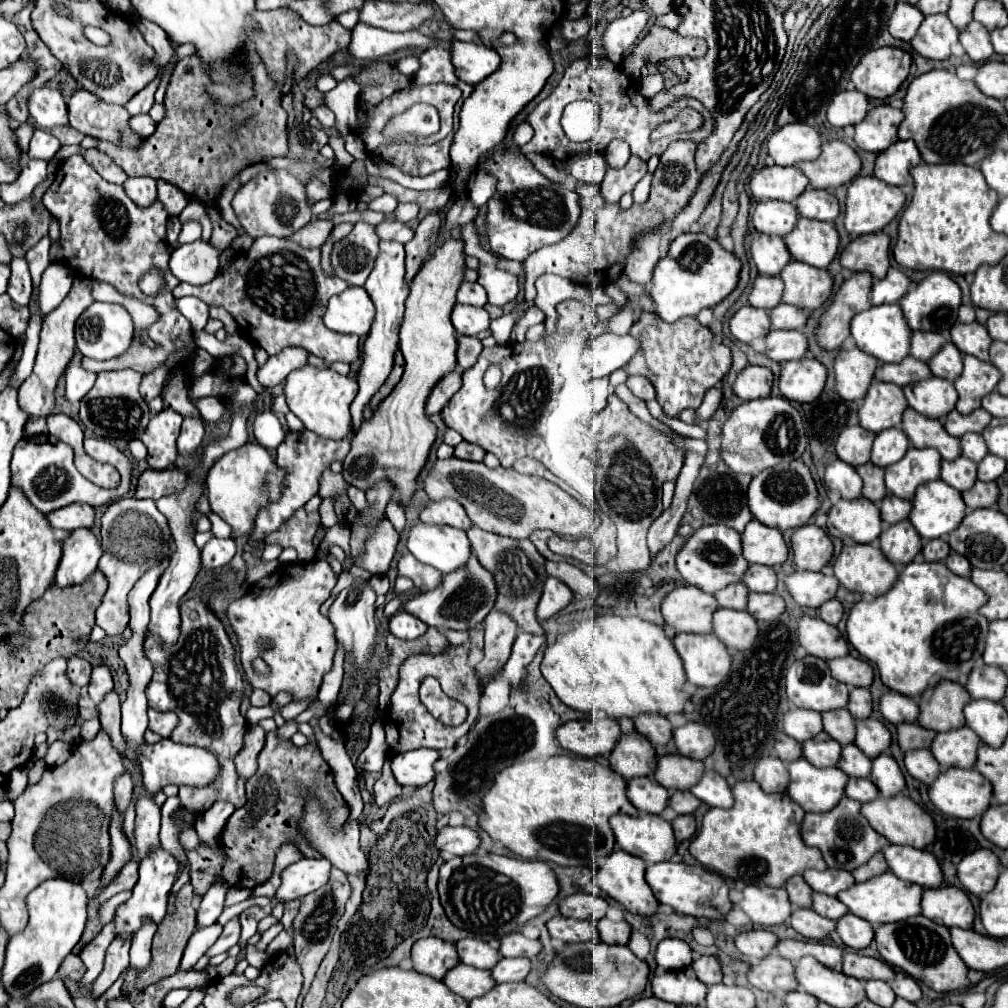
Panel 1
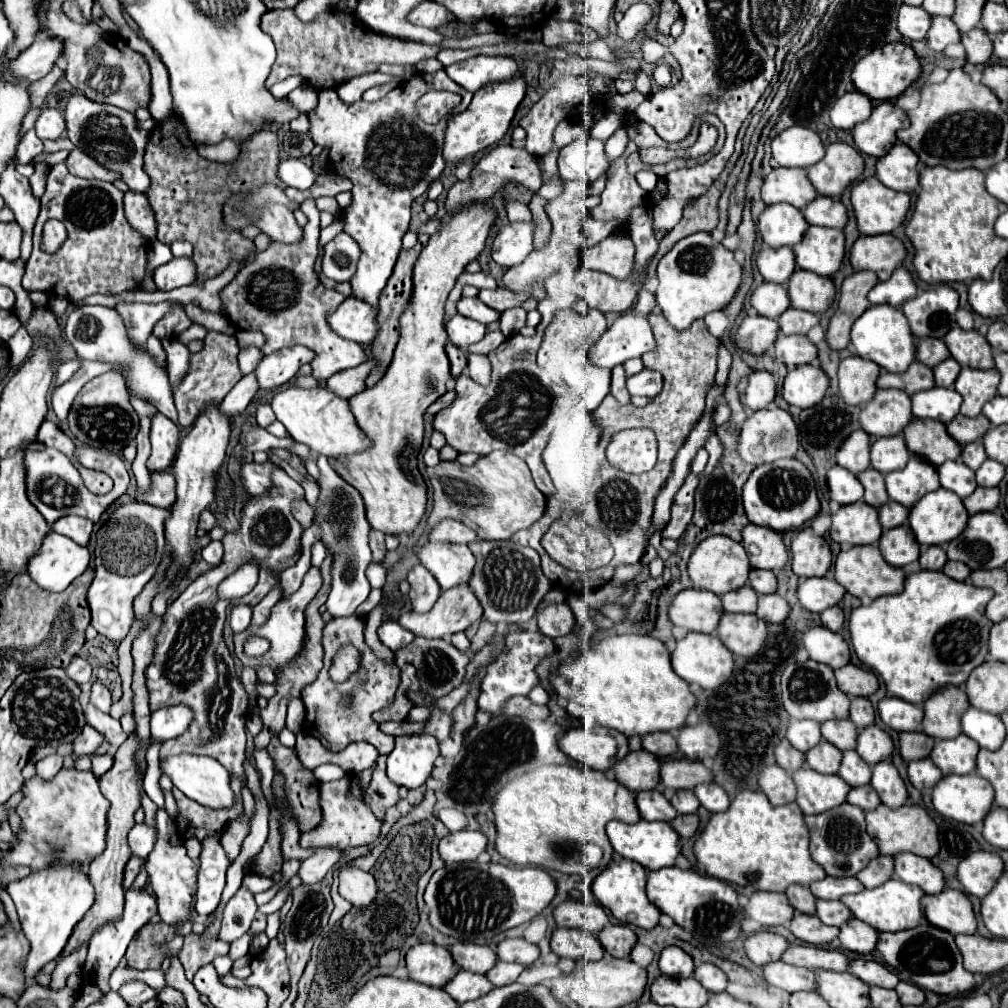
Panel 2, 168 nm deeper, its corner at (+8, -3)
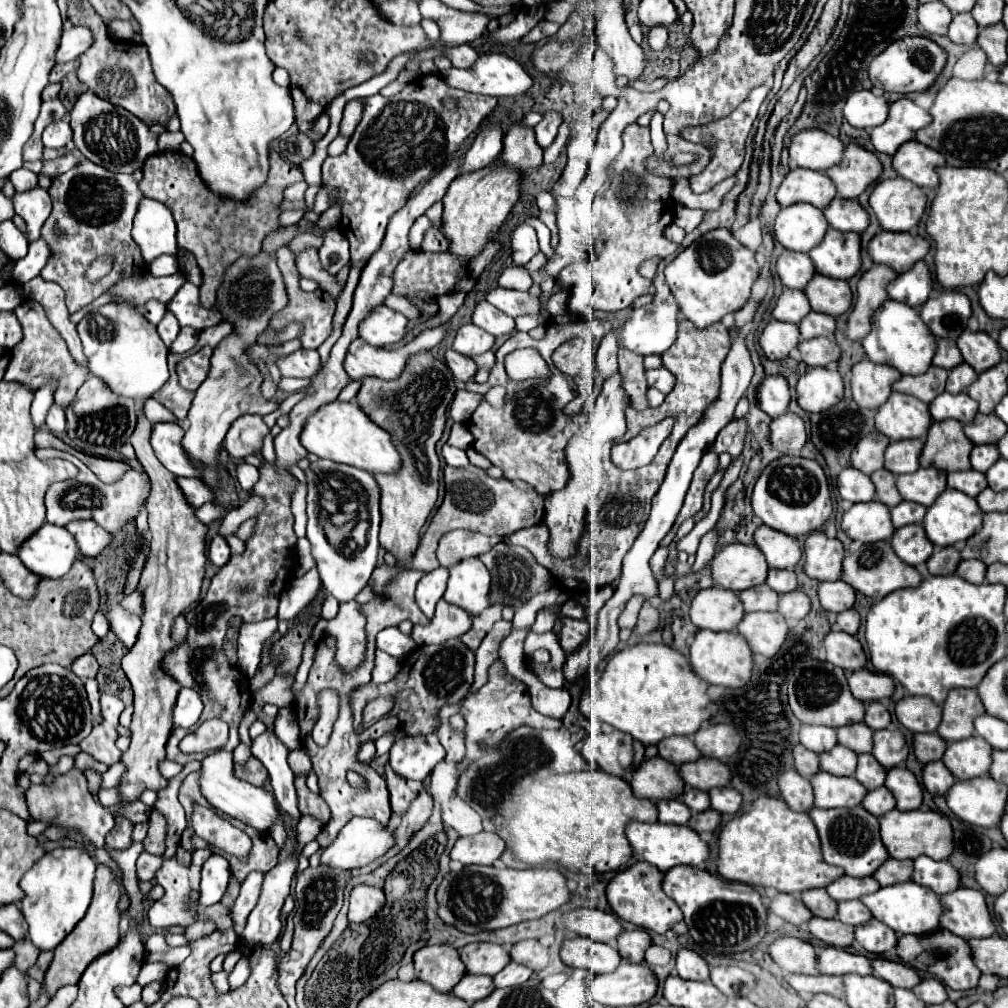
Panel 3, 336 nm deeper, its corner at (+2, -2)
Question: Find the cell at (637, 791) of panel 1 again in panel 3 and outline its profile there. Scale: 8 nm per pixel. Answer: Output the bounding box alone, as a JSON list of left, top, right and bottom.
[658,800,690,824]

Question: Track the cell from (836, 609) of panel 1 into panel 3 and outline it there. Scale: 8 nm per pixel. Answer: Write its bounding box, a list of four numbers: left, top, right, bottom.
[836,608,860,634]

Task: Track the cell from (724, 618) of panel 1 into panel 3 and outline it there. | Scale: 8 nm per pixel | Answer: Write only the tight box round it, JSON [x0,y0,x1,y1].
[736,612,788,656]

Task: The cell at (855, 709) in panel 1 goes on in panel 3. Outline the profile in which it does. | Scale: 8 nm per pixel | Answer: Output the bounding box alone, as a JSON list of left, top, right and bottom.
[864,702,890,730]

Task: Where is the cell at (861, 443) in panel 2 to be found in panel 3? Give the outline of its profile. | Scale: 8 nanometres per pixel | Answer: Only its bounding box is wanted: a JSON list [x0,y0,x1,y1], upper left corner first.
[852,432,888,474]

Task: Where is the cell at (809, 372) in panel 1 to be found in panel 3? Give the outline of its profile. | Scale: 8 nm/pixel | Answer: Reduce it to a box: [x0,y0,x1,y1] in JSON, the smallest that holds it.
[796,368,844,412]

